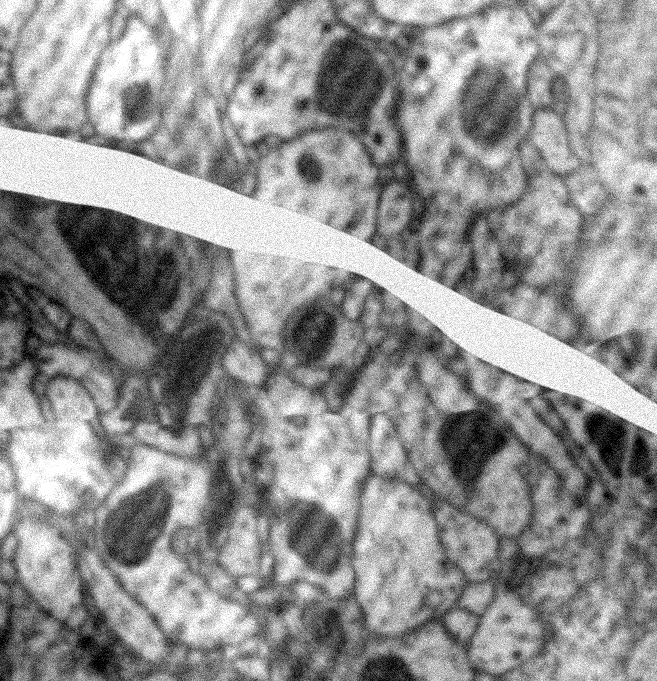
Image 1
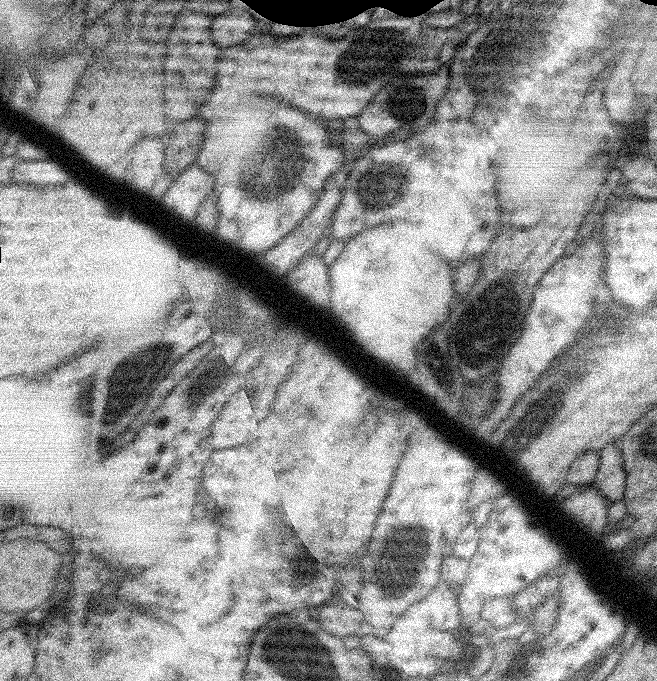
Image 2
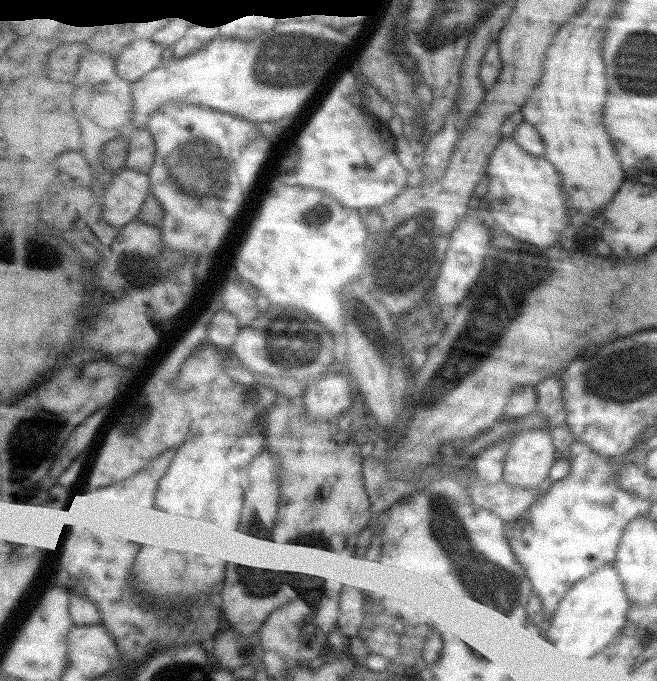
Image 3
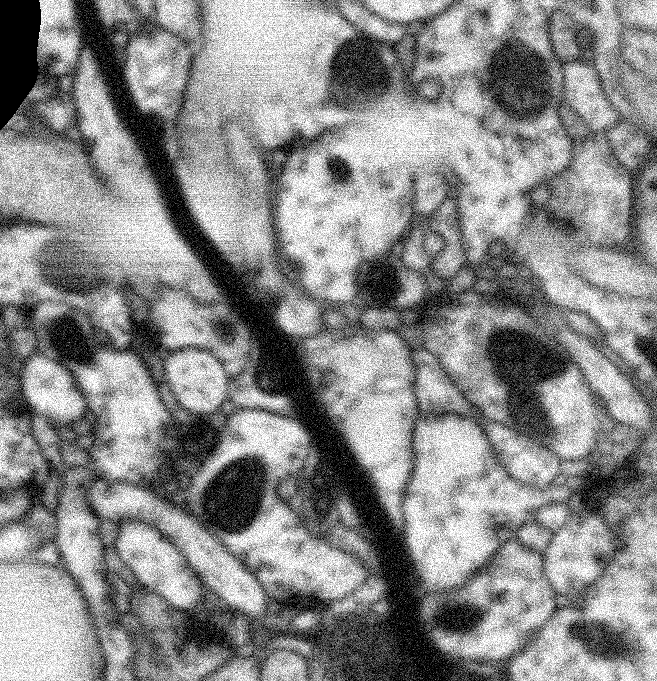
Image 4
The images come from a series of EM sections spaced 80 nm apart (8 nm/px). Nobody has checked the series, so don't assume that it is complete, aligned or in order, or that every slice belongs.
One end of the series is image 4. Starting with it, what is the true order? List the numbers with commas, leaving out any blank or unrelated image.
4, 1, 3, 2

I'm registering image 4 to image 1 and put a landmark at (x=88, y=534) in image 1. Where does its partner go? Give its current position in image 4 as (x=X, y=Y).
(x=184, y=509)

